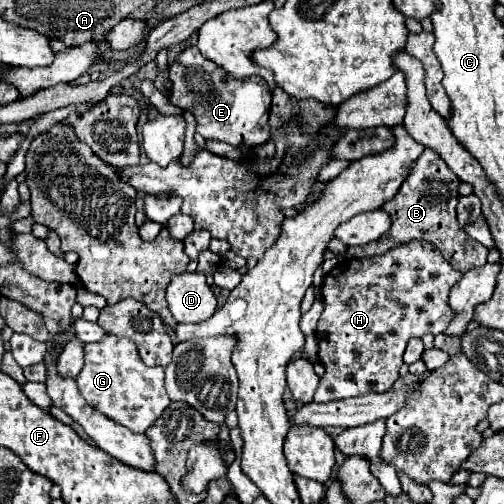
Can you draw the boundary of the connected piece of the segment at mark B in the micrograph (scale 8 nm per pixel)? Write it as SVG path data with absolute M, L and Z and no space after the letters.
M425 150L419 156L417 164L413 166L411 174L405 178L405 182L399 188L399 192L395 194L395 198L383 204L383 210L391 216L391 222L393 222L389 232L367 246L347 248L347 256L357 256L357 258L379 256L379 254L391 250L393 244L401 244L407 240L427 240L459 272L467 272L471 268L483 266L487 262L487 248L483 244L479 244L477 240L471 240L457 224L455 206L459 200L459 192L457 192L459 184L461 184L459 178L441 160L441 156L437 152Z

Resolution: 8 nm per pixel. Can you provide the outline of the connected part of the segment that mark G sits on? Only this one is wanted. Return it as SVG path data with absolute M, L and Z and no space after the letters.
M105 336L101 342L85 344L85 366L77 376L77 386L87 404L97 408L101 414L123 424L131 432L145 432L171 404L163 378L165 368L147 368L131 340Z

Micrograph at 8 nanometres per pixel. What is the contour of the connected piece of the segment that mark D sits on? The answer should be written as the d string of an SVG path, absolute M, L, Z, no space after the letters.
M199 272L173 276L167 286L167 302L173 318L185 324L203 322L217 310L217 298Z

